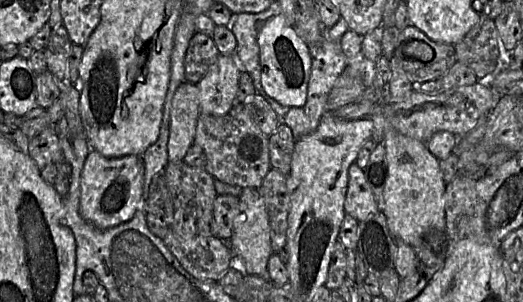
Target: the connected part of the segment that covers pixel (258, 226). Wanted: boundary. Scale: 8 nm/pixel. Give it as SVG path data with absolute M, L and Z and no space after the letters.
M242 188L239 197L239 214L234 219L232 235L230 237L233 254L243 258L246 273L249 275L265 276L270 255L273 253L271 246L269 217L264 200L257 188Z

